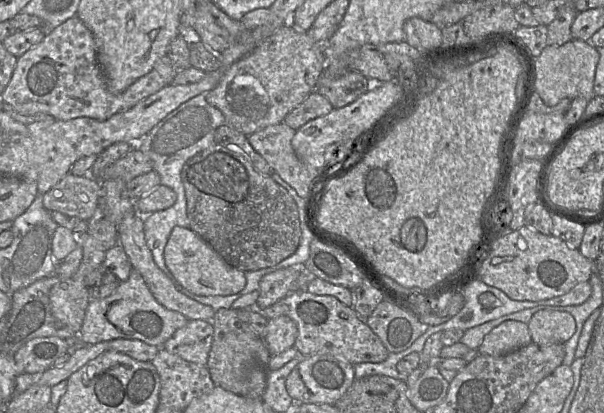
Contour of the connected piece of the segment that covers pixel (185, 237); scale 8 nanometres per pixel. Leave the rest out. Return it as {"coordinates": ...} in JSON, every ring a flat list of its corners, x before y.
{"coordinates":[[189,227,173,228,164,249,164,259,174,279,195,295,229,296,242,291,246,285,244,272,227,264,205,240]]}

